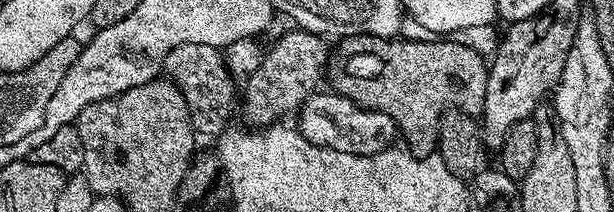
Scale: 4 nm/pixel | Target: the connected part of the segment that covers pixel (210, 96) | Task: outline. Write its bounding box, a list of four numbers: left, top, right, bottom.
[167,46,232,137]

